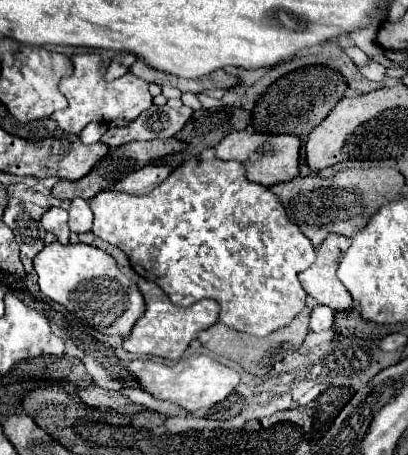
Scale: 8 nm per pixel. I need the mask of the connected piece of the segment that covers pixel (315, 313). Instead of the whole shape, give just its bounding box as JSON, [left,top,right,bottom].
[310,306,334,330]

